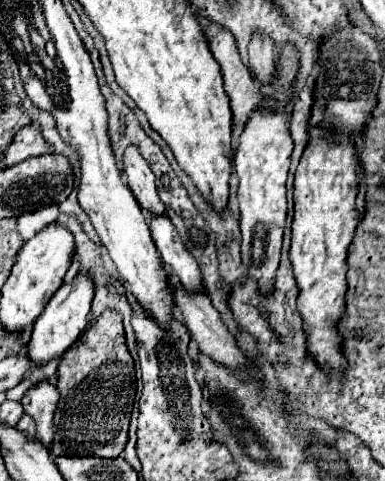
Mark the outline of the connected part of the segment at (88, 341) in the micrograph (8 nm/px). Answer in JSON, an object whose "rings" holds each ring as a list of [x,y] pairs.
{"rings":[[[103,312],[93,326],[89,326],[83,334],[83,342],[67,350],[61,358],[57,370],[57,390],[59,390],[59,404],[53,418],[55,424],[55,438],[51,444],[53,456],[99,456],[99,458],[117,458],[127,444],[127,430],[131,420],[131,410],[135,402],[135,366],[133,358],[125,344],[123,322],[117,312]]]}

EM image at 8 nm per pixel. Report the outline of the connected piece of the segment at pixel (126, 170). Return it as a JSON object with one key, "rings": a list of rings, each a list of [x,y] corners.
{"rings":[[[127,146],[127,150],[123,152],[123,174],[127,186],[131,188],[131,192],[143,208],[151,210],[153,214],[165,212],[165,206],[157,196],[155,174],[151,172],[143,154],[139,154],[137,146]]]}

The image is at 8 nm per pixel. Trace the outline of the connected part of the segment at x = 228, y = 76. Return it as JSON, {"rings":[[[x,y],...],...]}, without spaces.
{"rings":[[[203,20],[201,22],[201,30],[207,38],[207,44],[209,44],[209,50],[213,54],[213,58],[217,60],[217,64],[221,66],[221,72],[223,72],[223,80],[225,80],[225,92],[231,100],[231,110],[233,110],[233,122],[237,126],[245,126],[247,120],[251,118],[251,114],[257,110],[257,106],[263,104],[265,100],[265,92],[263,88],[251,80],[251,74],[249,74],[249,68],[243,66],[241,62],[241,56],[239,56],[239,50],[237,50],[237,42],[235,42],[235,36],[223,26],[217,26],[215,22],[211,20]]]}

